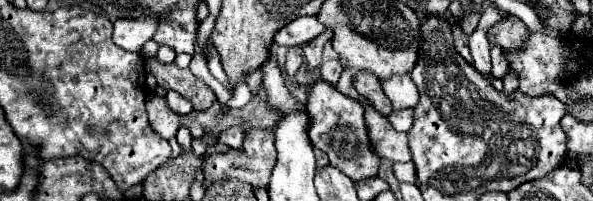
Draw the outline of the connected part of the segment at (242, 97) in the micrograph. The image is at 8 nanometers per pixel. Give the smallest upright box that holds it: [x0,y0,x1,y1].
[217,83,251,117]

